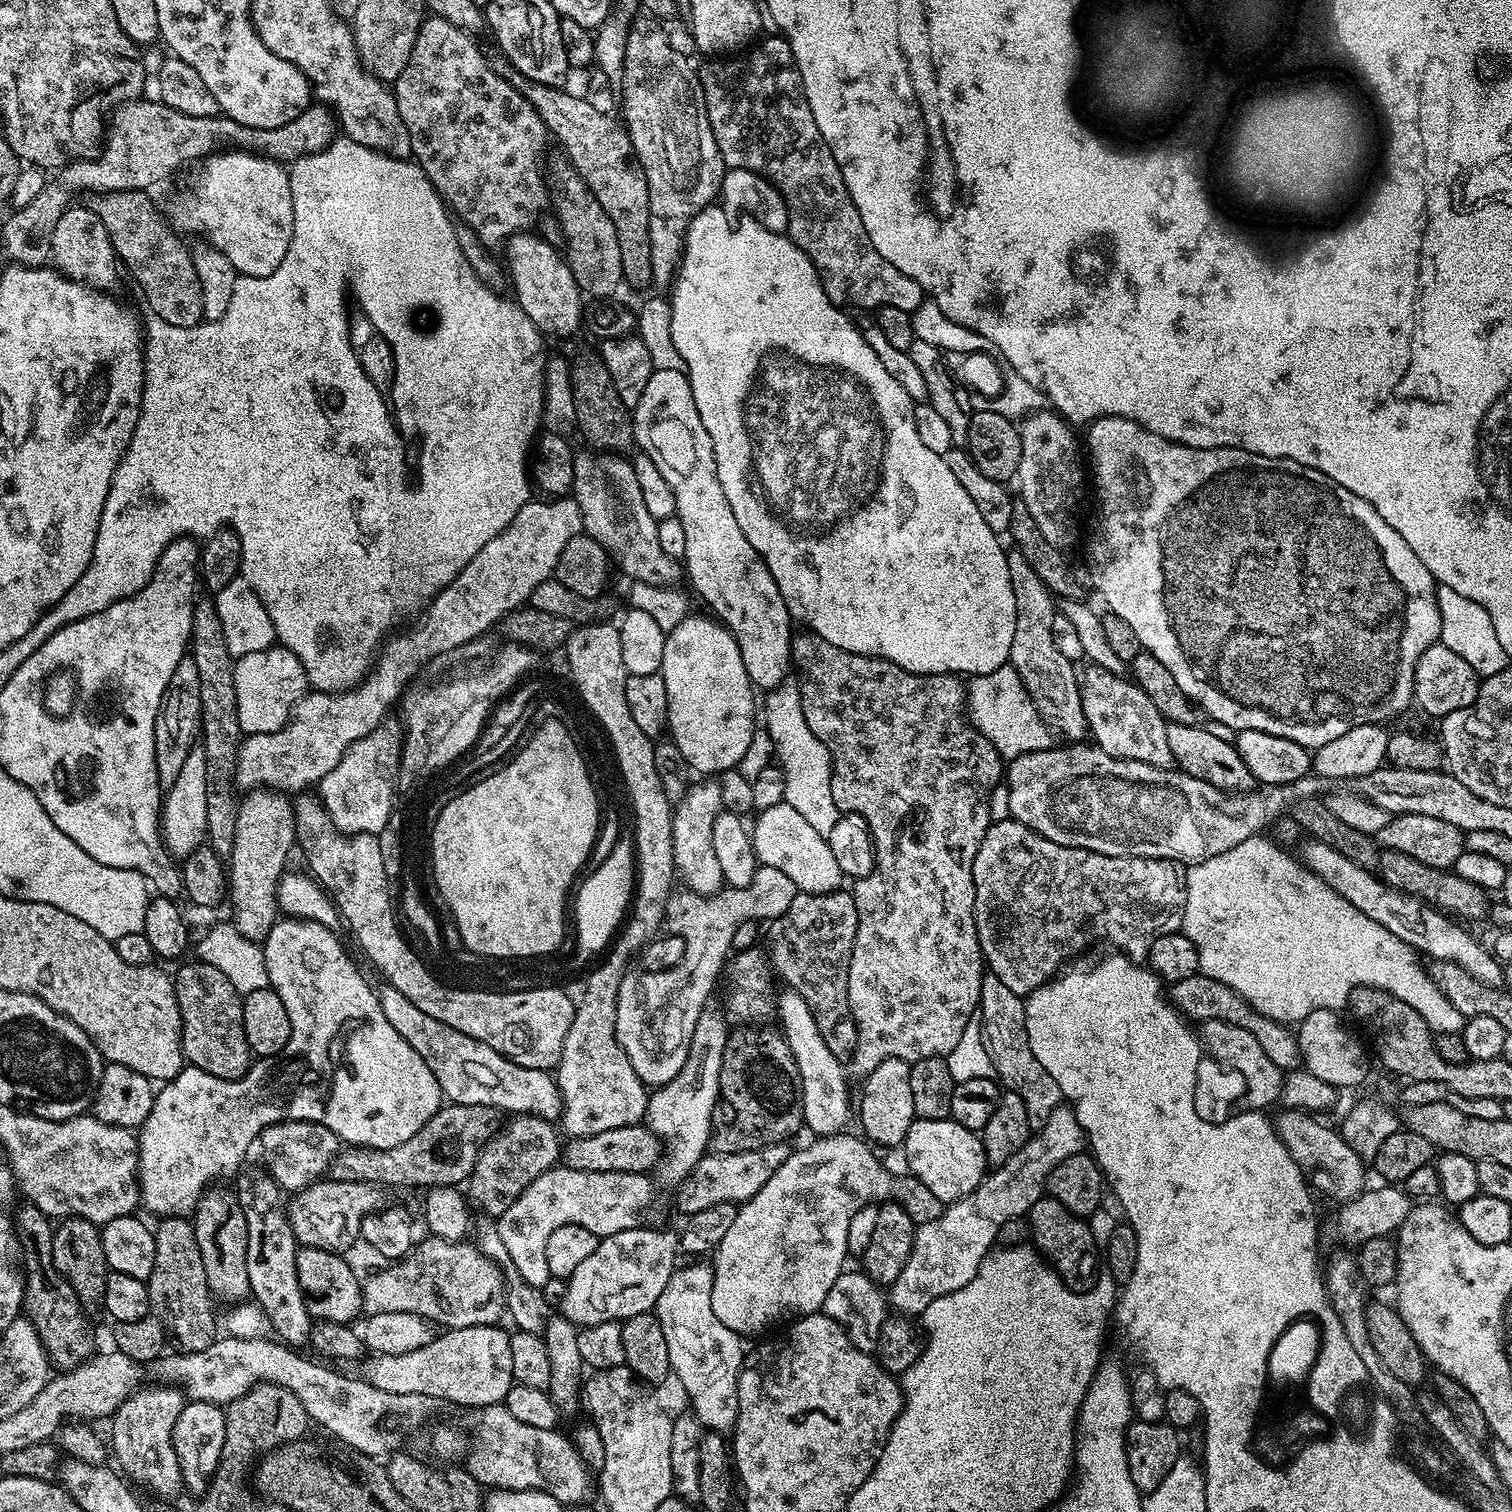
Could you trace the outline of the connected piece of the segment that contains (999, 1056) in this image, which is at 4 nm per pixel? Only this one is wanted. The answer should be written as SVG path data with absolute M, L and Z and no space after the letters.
M985 975L982 982L982 990L980 991L978 1019L984 1033L986 1054L990 1054L992 1065L996 1068L996 1076L999 1083L1007 1091L1018 1094L1018 1098L1022 1098L1022 1102L1026 1102L1029 1129L1039 1130L1050 1118L1050 1114L1054 1114L1054 1110L1061 1107L1062 1097L1058 1082L1054 1082L1054 1078L1050 1078L1050 1074L1046 1074L1046 1069L1042 1066L1042 1062L1038 1062L1038 1058L1034 1058L1034 1050L1030 1050L1030 1042L1026 1034L1024 1000L1018 994L1014 994L1014 990L1009 990L996 976Z

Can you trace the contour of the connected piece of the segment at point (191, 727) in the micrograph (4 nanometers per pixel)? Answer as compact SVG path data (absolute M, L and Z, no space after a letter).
M186 654L182 662L174 666L174 674L170 674L170 682L164 691L164 701L160 704L160 712L154 722L154 762L161 789L167 790L174 785L188 752L198 744L202 710L202 697L198 690L198 666L192 661L191 655Z

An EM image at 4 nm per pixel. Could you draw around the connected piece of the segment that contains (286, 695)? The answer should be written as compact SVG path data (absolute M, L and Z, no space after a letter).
M273 646L239 657L233 663L234 694L238 694L238 722L241 733L270 734L287 724L293 708L309 691L308 675L290 649Z

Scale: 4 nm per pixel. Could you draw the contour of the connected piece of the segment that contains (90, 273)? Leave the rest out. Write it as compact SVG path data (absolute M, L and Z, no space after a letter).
M68 207L62 218L58 218L58 226L54 226L51 263L63 276L79 280L90 288L111 289L111 284L116 280L116 268L118 269L114 246L110 242L104 223L95 216L91 207L76 207Z

